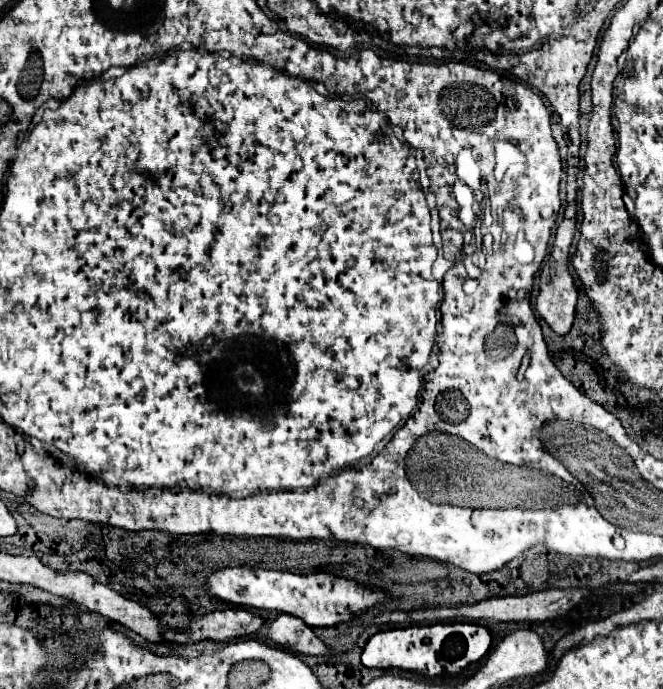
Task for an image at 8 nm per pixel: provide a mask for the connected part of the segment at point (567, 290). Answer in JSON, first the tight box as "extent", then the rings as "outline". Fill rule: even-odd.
{"extent":[535,185,577,335],"outline":[[[567,185],[567,209],[564,211],[563,221],[555,233],[555,245],[553,251],[549,255],[549,261],[545,263],[545,267],[541,269],[539,275],[539,295],[535,301],[535,309],[537,313],[549,323],[549,327],[557,333],[557,335],[565,335],[571,329],[576,314],[577,305],[577,287],[571,273],[569,273],[569,249],[573,243],[573,235],[575,235],[575,225],[577,225],[577,190],[575,185]]]}

